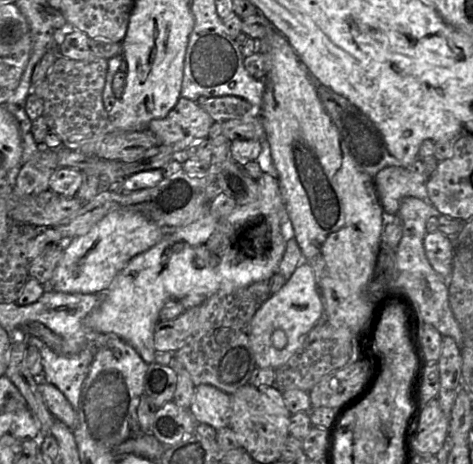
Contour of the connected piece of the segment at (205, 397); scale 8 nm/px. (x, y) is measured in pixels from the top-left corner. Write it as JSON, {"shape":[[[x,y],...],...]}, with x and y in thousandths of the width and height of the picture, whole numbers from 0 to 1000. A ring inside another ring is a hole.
{"shape":[[[416,830],[410,836],[402,886],[416,912],[436,912],[457,927],[484,920],[486,851],[448,830]]]}

